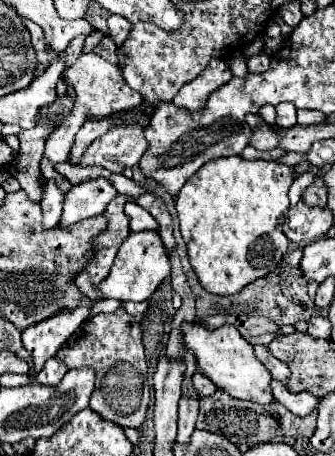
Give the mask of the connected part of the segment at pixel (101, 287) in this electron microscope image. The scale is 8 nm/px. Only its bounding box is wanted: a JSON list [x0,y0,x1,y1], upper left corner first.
[95,231,171,303]

